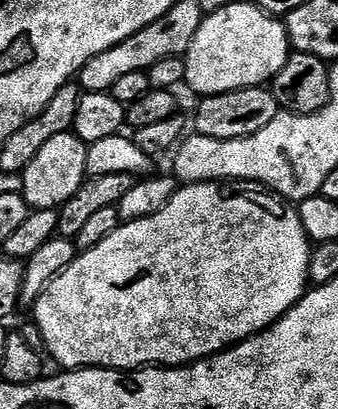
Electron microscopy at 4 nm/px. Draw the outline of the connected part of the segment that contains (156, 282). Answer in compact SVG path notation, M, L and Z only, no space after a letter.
M217 181L215 183L189 183L181 186L174 197L158 213L142 221L124 223L106 241L94 245L94 249L77 254L76 260L64 270L42 293L34 308L34 321L42 329L47 354L57 359L64 369L104 367L107 371L135 371L141 367L183 367L200 359L209 359L219 351L257 335L259 331L274 326L280 318L309 290L310 257L313 244L306 229L302 229L299 210L289 200L262 189L258 183L243 181Z

